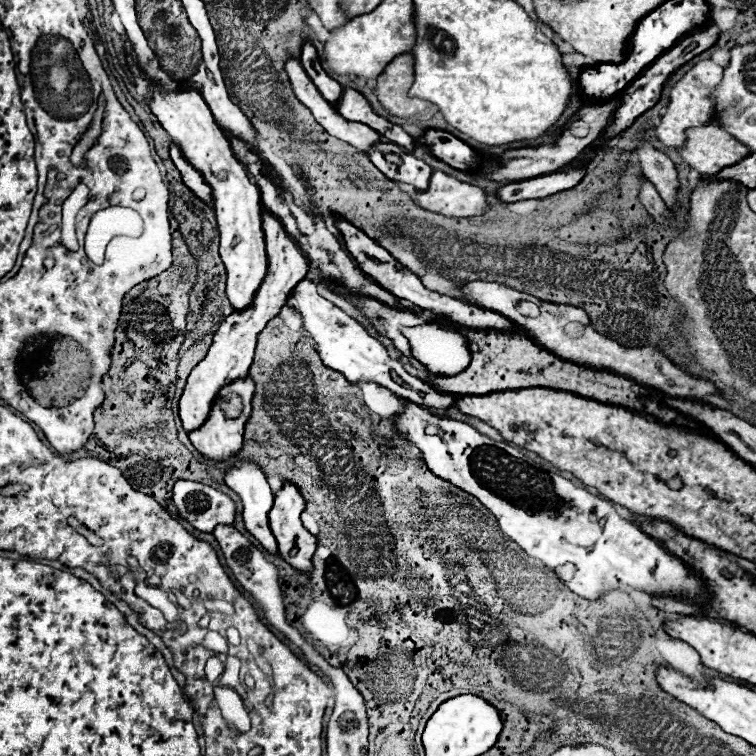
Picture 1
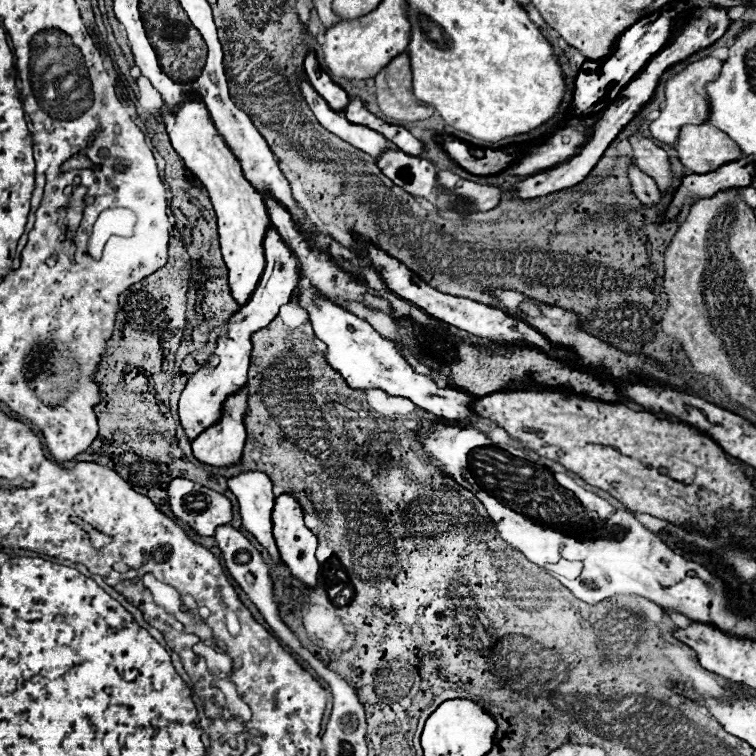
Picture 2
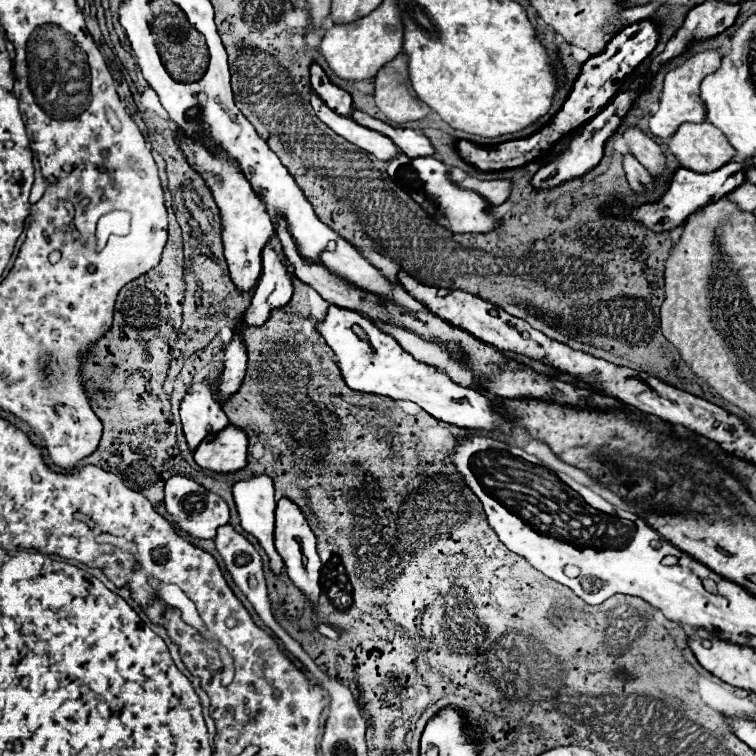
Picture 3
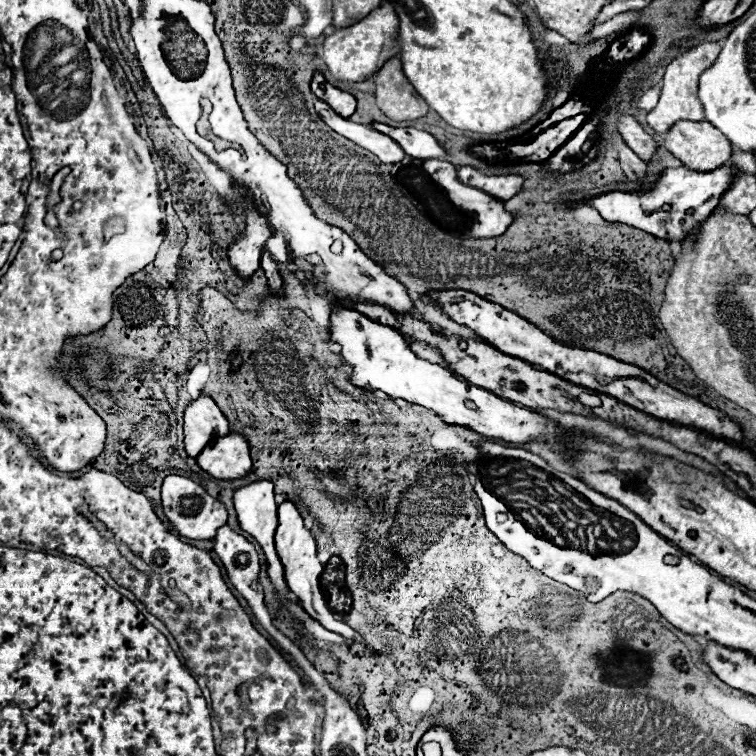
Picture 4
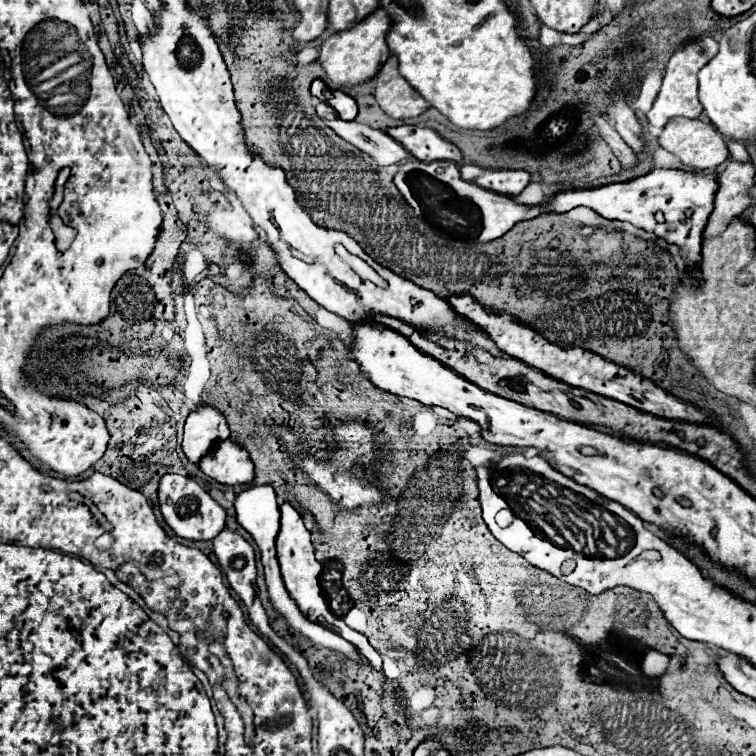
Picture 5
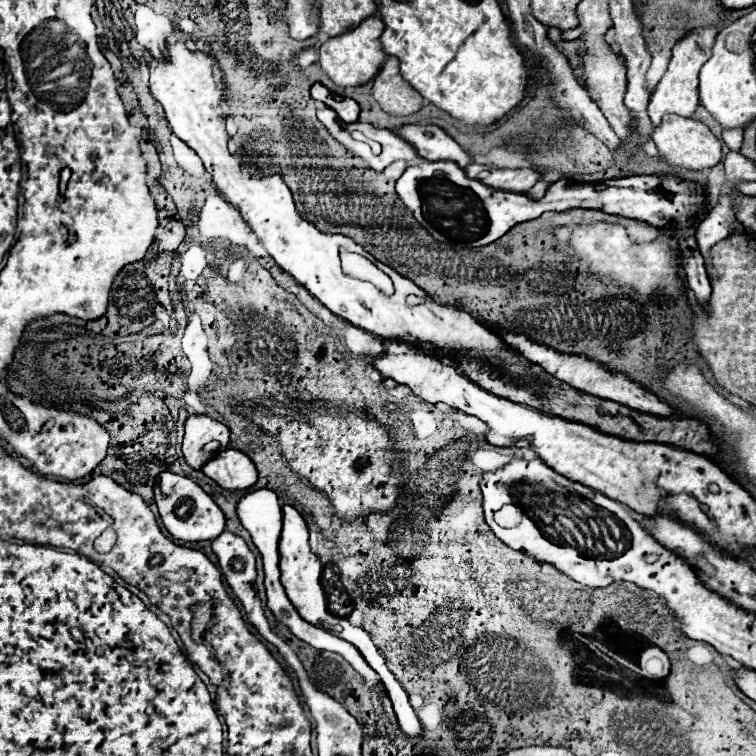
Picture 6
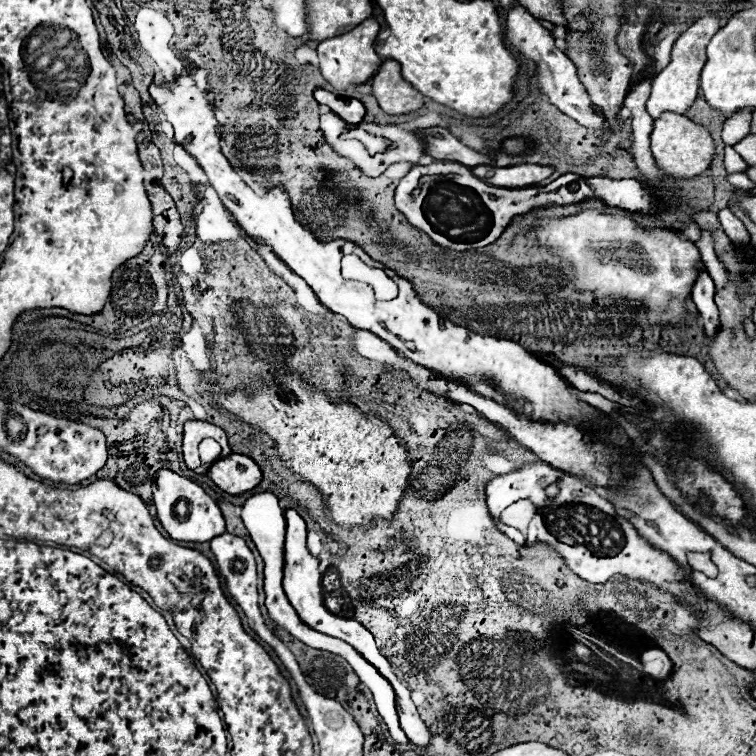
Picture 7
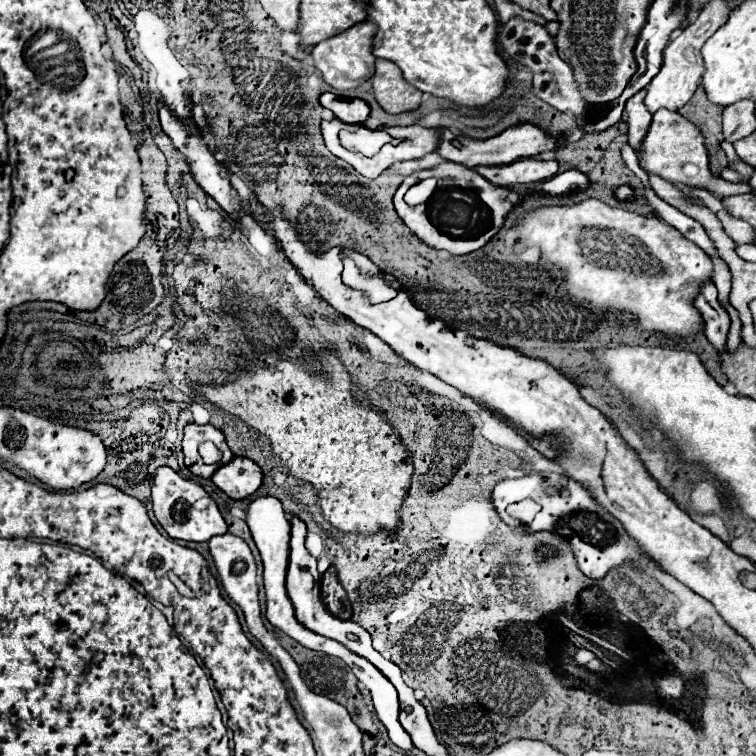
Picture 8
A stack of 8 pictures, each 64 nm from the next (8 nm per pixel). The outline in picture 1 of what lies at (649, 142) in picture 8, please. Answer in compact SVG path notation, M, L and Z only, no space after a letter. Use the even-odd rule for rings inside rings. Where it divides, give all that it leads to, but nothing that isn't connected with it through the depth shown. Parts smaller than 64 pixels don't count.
M708 124L686 130L688 142L680 148L684 162L698 170L700 174L716 174L722 168L738 164L748 156L748 148L740 144L734 136L728 136L720 126Z

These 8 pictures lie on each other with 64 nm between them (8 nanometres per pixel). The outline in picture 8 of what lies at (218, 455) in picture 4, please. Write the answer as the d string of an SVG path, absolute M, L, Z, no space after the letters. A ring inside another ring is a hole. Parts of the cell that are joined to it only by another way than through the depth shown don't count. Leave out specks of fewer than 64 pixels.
M234 456L212 474L214 484L234 500L242 500L262 486L262 470L248 458Z

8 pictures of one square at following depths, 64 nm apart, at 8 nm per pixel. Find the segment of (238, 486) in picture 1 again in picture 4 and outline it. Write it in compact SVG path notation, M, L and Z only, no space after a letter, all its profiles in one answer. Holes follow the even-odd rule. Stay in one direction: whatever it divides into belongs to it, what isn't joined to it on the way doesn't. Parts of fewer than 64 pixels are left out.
M258 480L258 482L252 482L252 484L246 484L246 486L240 486L236 492L234 492L234 504L236 504L236 512L238 512L238 522L240 522L240 528L246 530L248 534L252 534L260 548L264 550L266 554L266 564L268 564L268 576L270 580L274 582L274 588L280 596L286 594L286 582L284 582L284 568L282 568L282 562L274 550L274 532L276 532L276 526L278 526L278 518L276 518L276 508L278 504L274 502L274 486L270 480Z

